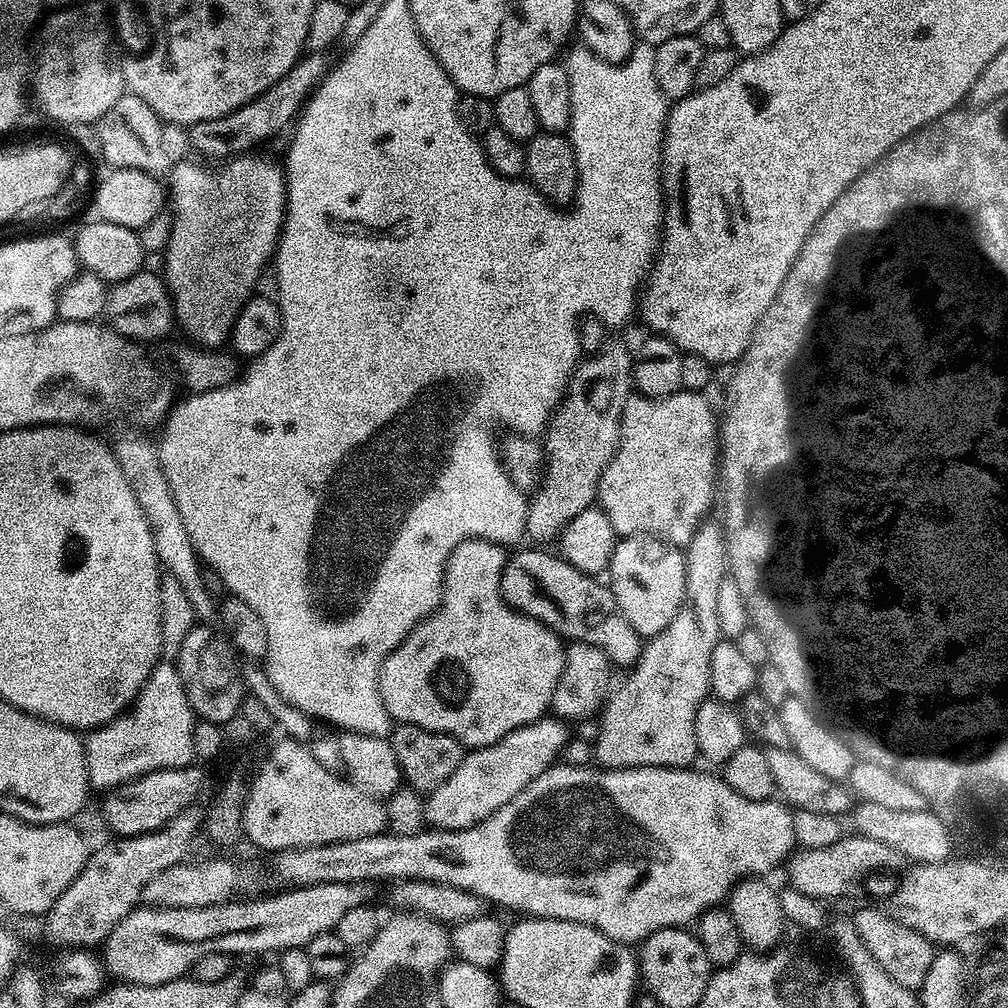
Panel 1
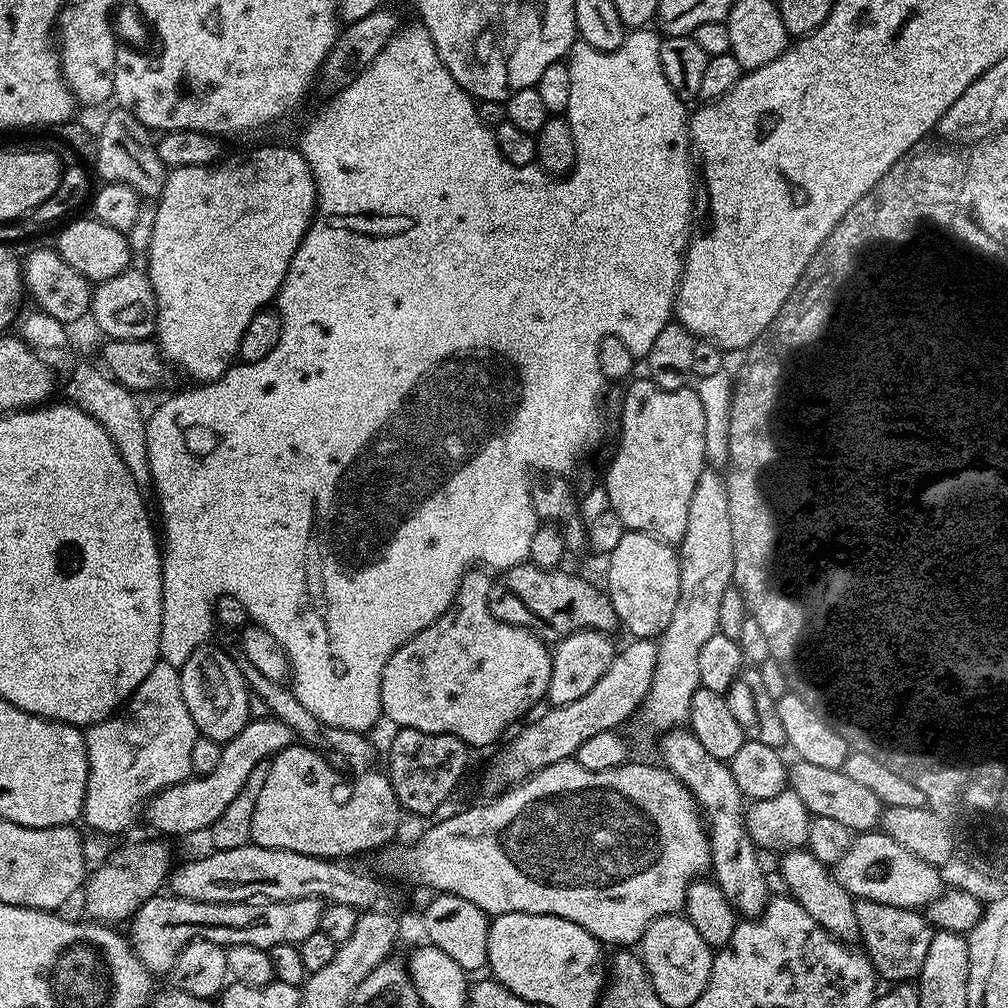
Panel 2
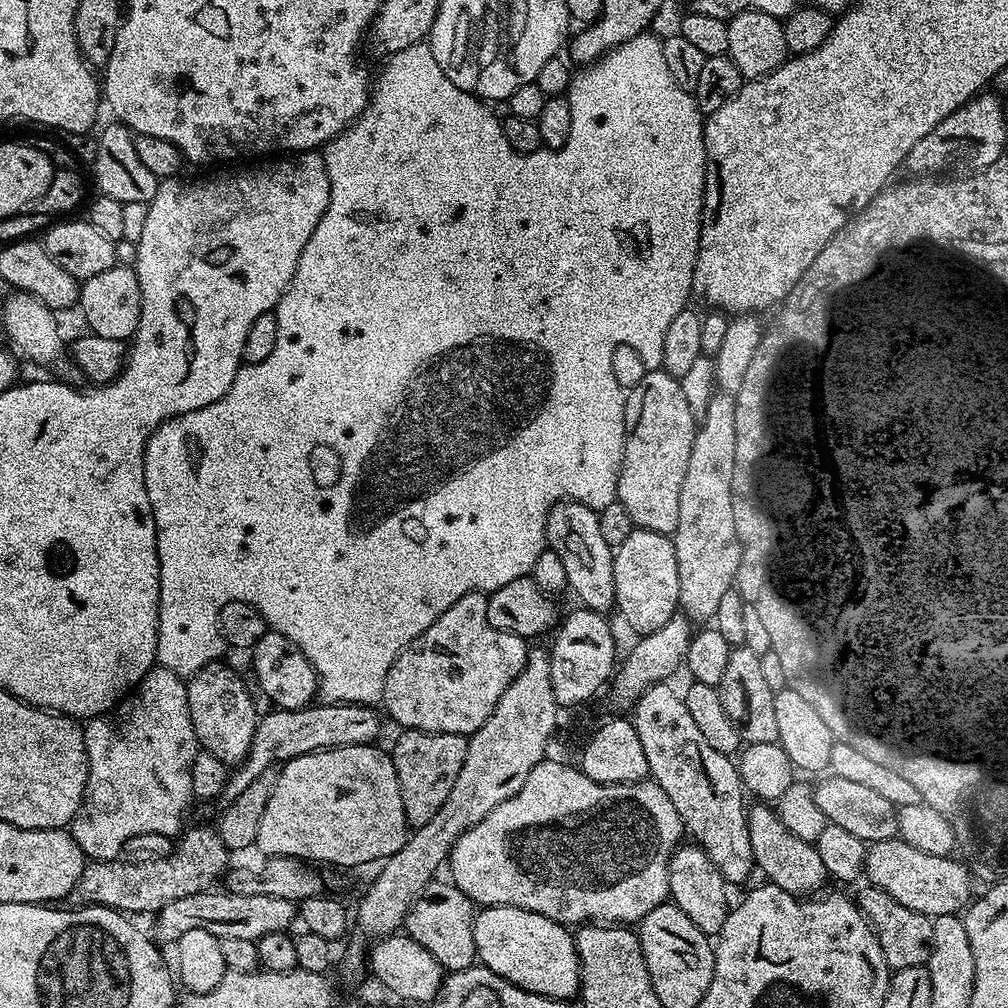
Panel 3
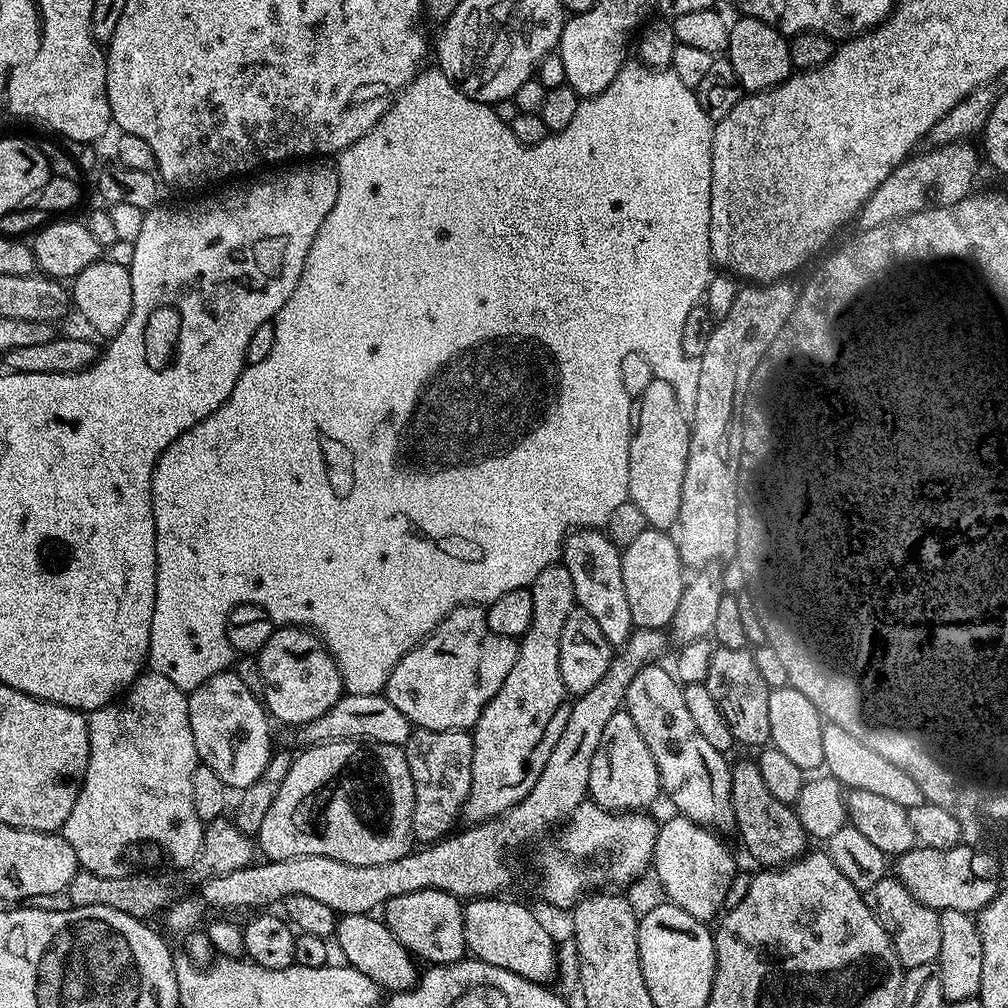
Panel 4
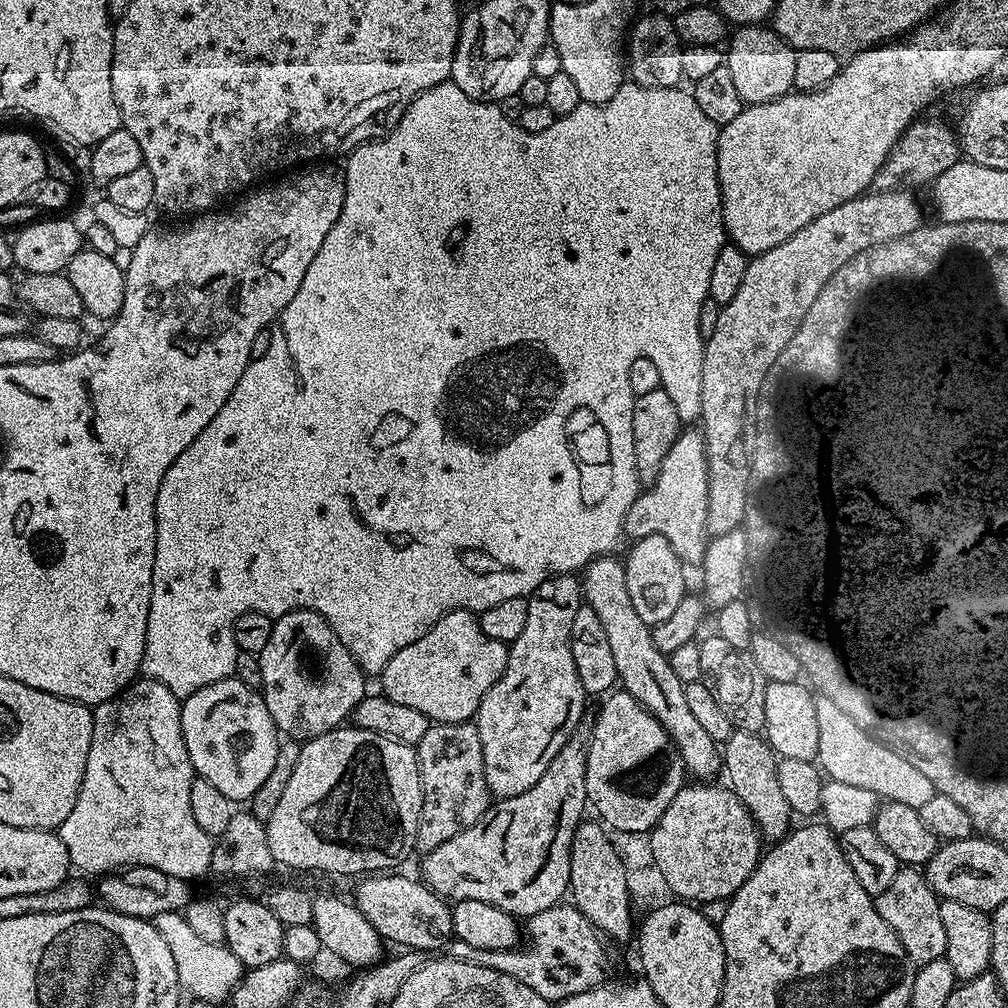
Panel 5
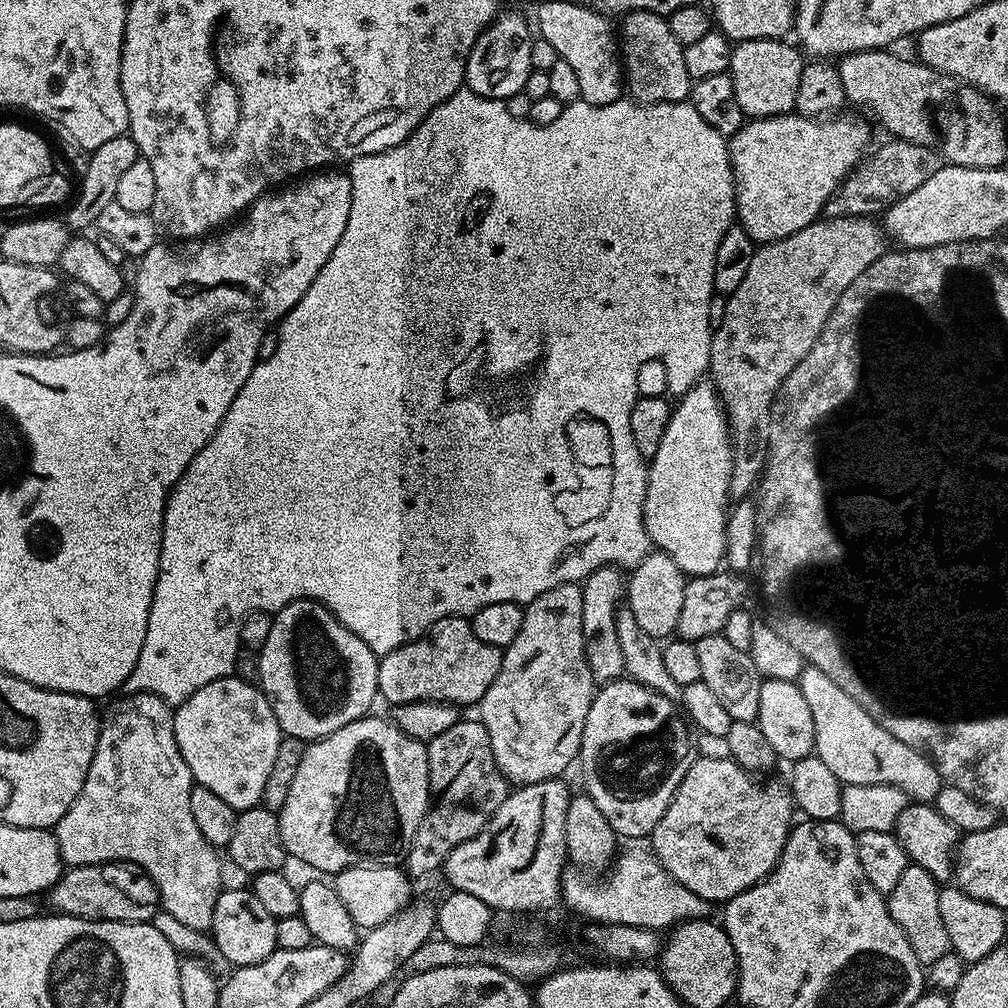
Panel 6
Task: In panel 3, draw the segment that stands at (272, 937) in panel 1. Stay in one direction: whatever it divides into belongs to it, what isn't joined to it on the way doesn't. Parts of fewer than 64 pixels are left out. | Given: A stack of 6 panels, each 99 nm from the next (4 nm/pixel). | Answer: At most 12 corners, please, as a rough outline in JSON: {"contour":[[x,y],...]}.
{"contour":[[209,890],[155,913],[159,939],[186,930],[257,941],[291,929],[291,900]]}

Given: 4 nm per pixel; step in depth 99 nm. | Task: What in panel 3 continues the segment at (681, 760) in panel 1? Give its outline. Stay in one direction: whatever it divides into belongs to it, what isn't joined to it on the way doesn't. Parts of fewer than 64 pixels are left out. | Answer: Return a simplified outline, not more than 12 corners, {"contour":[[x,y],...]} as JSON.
{"contour":[[729,319],[671,533],[680,608],[715,617],[742,558],[734,410],[760,345]]}

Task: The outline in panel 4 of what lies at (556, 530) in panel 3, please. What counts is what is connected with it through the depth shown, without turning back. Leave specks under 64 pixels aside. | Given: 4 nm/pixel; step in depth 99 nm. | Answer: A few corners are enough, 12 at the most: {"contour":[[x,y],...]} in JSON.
{"contour":[[577,528],[562,562],[576,607],[613,646],[634,627],[622,552],[603,531]]}

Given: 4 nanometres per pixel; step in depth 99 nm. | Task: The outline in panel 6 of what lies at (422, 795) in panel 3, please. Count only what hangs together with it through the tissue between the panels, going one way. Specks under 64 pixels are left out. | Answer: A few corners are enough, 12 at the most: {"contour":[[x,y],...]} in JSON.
{"contour":[[486,726],[427,741],[430,803],[403,862],[439,873],[510,791]]}

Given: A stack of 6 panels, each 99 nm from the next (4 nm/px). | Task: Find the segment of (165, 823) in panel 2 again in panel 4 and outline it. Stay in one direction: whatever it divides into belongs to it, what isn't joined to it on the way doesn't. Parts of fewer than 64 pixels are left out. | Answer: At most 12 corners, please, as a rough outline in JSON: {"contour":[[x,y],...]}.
{"contour":[[349,692],[299,729],[301,745],[408,741],[387,696]]}

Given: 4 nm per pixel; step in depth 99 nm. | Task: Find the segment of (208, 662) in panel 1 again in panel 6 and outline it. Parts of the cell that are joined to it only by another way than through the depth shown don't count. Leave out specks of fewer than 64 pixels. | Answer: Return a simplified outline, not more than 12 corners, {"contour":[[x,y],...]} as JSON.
{"contour":[[235,674],[175,705],[199,787],[237,812],[263,801],[282,733]]}

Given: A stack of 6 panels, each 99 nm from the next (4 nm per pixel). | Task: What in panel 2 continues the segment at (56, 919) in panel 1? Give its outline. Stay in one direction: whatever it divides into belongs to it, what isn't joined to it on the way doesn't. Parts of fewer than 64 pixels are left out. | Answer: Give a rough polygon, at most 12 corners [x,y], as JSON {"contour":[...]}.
{"contour":[[124,844],[91,869],[83,915],[109,926],[165,887],[172,852]]}

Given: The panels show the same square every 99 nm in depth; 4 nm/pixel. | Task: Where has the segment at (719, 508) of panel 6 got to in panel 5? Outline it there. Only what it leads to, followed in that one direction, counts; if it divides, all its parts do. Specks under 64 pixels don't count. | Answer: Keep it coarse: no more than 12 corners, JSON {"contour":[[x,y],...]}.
{"contour":[[681,431],[670,468],[626,510],[632,542],[658,534],[699,565],[708,455],[699,431]]}

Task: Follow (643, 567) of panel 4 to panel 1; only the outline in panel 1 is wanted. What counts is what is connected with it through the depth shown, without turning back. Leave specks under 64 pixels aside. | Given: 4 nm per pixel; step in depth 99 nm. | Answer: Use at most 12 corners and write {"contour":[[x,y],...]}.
{"contour":[[657,536],[617,539],[606,569],[641,638],[686,594],[685,553]]}

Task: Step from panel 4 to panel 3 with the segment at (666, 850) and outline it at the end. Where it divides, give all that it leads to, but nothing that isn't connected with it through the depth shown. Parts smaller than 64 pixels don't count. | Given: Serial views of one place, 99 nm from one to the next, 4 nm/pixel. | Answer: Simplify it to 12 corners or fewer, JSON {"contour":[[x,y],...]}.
{"contour":[[695,843],[668,863],[668,894],[698,930],[719,936],[730,885]]}

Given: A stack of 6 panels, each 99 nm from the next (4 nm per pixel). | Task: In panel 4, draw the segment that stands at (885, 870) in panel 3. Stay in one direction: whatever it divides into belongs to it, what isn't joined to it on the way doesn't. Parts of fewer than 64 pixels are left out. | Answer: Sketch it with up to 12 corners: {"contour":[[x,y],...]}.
{"contour":[[917,846],[894,875],[918,902],[979,914],[998,884],[973,849]]}

